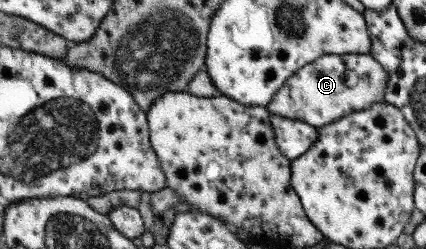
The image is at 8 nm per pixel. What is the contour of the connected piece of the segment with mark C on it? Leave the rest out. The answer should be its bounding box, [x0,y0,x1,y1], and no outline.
[265,54,387,127]

